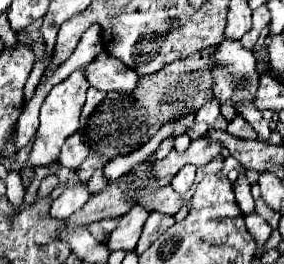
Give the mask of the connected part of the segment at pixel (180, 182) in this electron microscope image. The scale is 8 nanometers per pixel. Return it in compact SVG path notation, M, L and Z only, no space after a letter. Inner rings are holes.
M189 164L189 166L185 166L185 168L181 168L181 172L177 172L177 176L173 176L173 180L171 180L173 190L175 190L175 192L179 192L179 194L185 194L185 192L193 186L195 170L197 170L197 168L193 168L191 164Z

